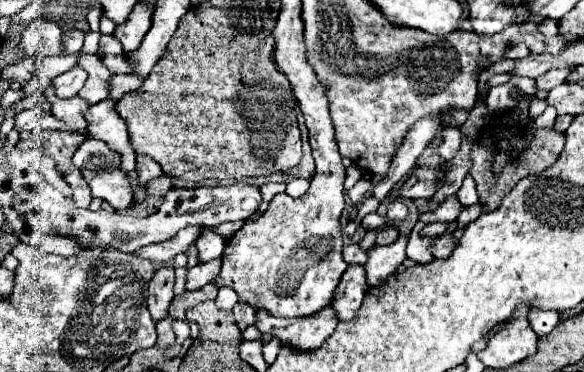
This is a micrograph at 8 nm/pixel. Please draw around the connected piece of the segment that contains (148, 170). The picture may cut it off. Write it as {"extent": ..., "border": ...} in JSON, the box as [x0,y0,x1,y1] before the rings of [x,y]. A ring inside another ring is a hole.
{"extent":[137,155,163,185],"border":[[[137,155],[137,173],[139,173],[139,183],[147,185],[151,179],[159,177],[163,171],[161,171],[161,165],[155,163],[153,159],[145,155]]]}

